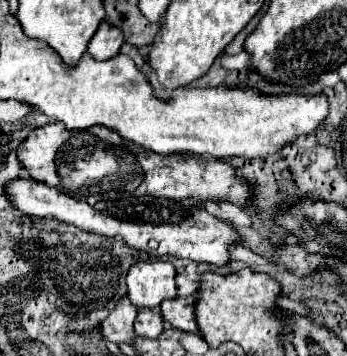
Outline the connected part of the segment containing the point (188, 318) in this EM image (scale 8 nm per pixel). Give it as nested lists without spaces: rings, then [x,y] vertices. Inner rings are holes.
[[[188,296],[188,298],[174,298],[174,300],[166,300],[162,302],[160,310],[162,310],[162,318],[164,322],[168,322],[172,328],[178,328],[182,332],[194,332],[198,334],[198,324],[196,324],[196,298]]]

